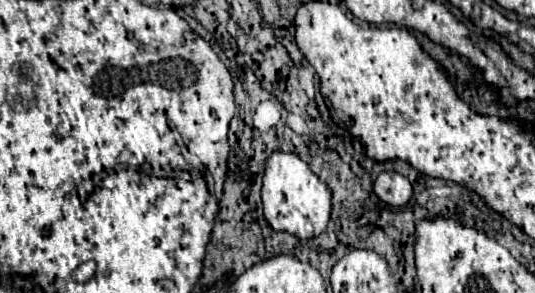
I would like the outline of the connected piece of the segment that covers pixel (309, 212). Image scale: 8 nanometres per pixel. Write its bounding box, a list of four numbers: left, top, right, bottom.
[261,152,331,240]

